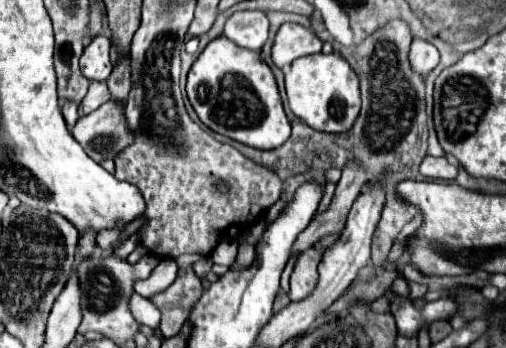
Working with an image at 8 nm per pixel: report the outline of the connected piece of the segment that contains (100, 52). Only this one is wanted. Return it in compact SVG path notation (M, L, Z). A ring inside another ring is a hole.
M99 35L85 47L81 55L81 71L91 81L107 81L113 71L109 37Z

